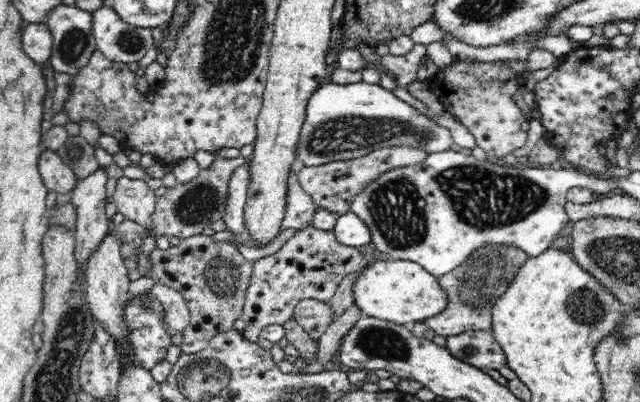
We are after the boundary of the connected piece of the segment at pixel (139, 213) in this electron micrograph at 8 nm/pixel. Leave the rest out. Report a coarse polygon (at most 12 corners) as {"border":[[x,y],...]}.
{"border":[[120,177],[110,199],[151,232],[155,190]]}

